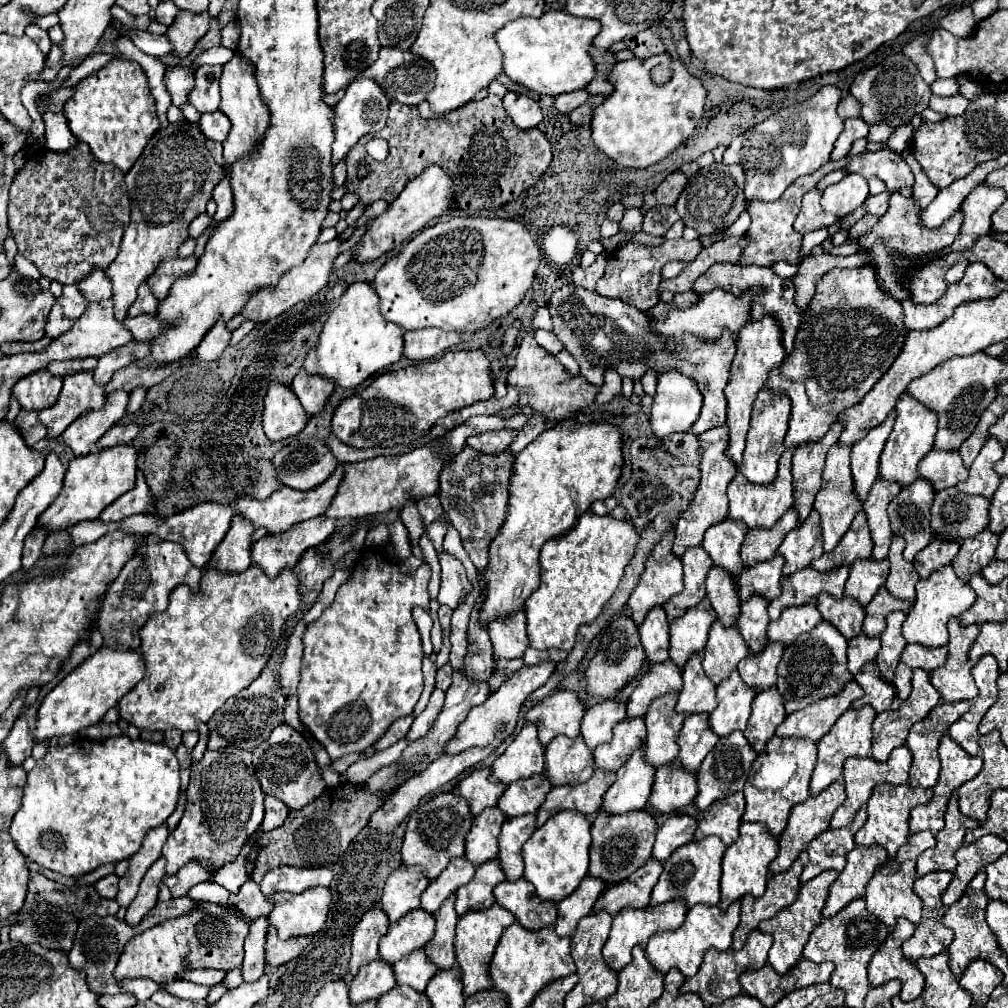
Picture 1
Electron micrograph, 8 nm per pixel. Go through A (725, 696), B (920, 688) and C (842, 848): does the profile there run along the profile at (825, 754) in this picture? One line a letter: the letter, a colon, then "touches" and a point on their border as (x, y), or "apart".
A: apart
B: touches (872, 733)
C: apart

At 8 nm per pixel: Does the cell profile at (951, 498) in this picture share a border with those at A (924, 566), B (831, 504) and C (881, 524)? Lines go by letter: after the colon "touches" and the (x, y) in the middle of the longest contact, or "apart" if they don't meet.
A: touches (946, 540)
B: apart
C: apart

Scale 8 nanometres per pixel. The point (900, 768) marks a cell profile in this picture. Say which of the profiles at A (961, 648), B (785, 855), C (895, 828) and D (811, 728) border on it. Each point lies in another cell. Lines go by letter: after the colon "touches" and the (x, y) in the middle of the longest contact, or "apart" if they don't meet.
A: apart
B: touches (841, 804)
C: touches (883, 783)
D: apart

